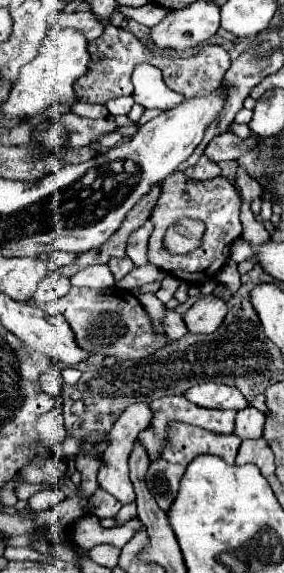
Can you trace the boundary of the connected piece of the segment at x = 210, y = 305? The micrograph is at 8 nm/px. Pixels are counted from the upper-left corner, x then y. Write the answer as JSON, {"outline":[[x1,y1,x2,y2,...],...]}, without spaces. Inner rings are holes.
{"outline":[[203,295,185,315,185,325,189,333,195,335,209,335,213,333,225,319,227,305,223,299,215,295]]}

